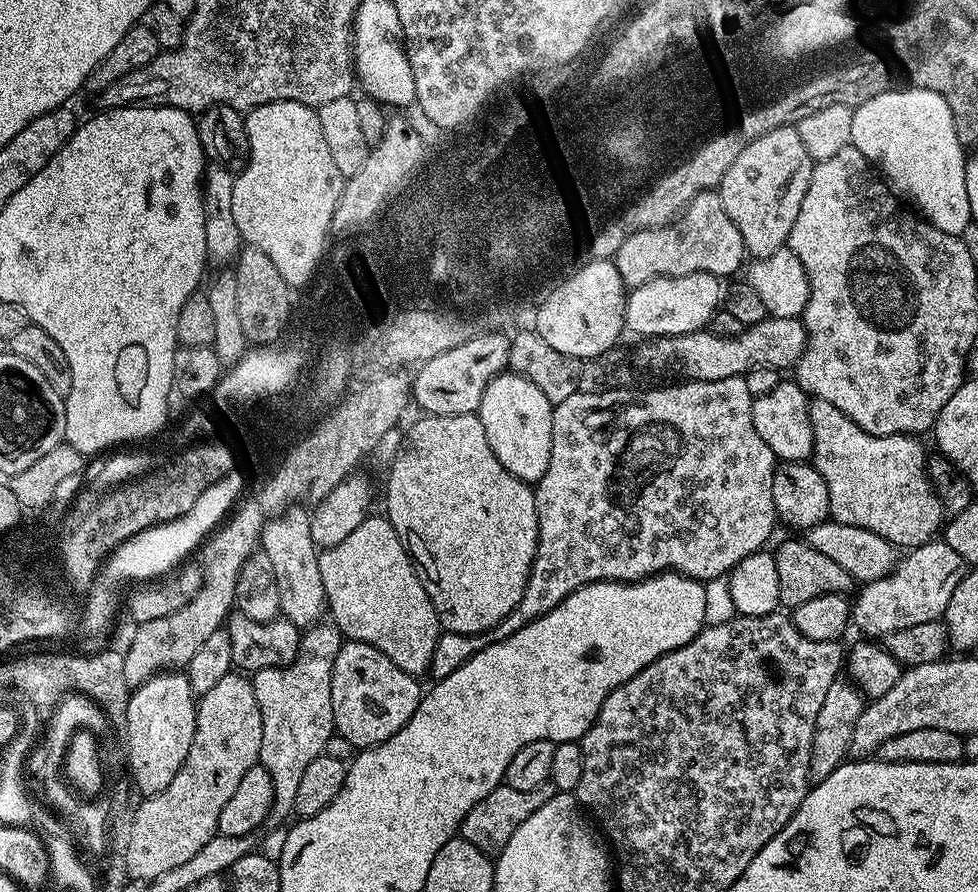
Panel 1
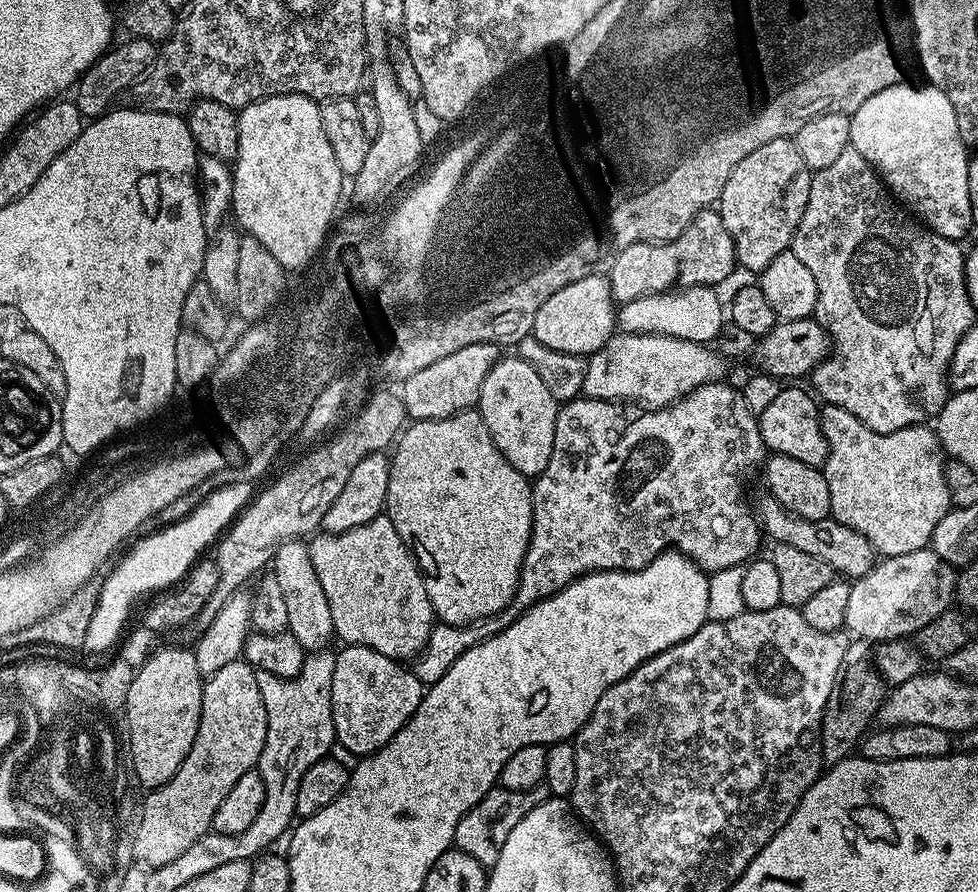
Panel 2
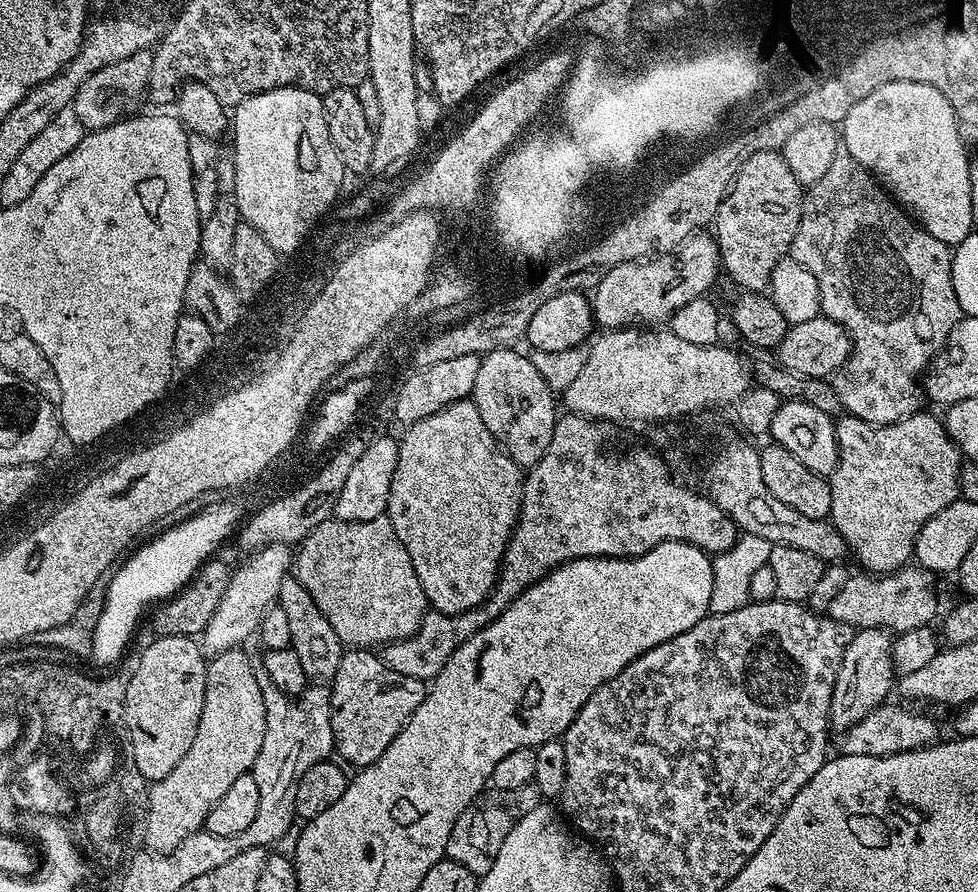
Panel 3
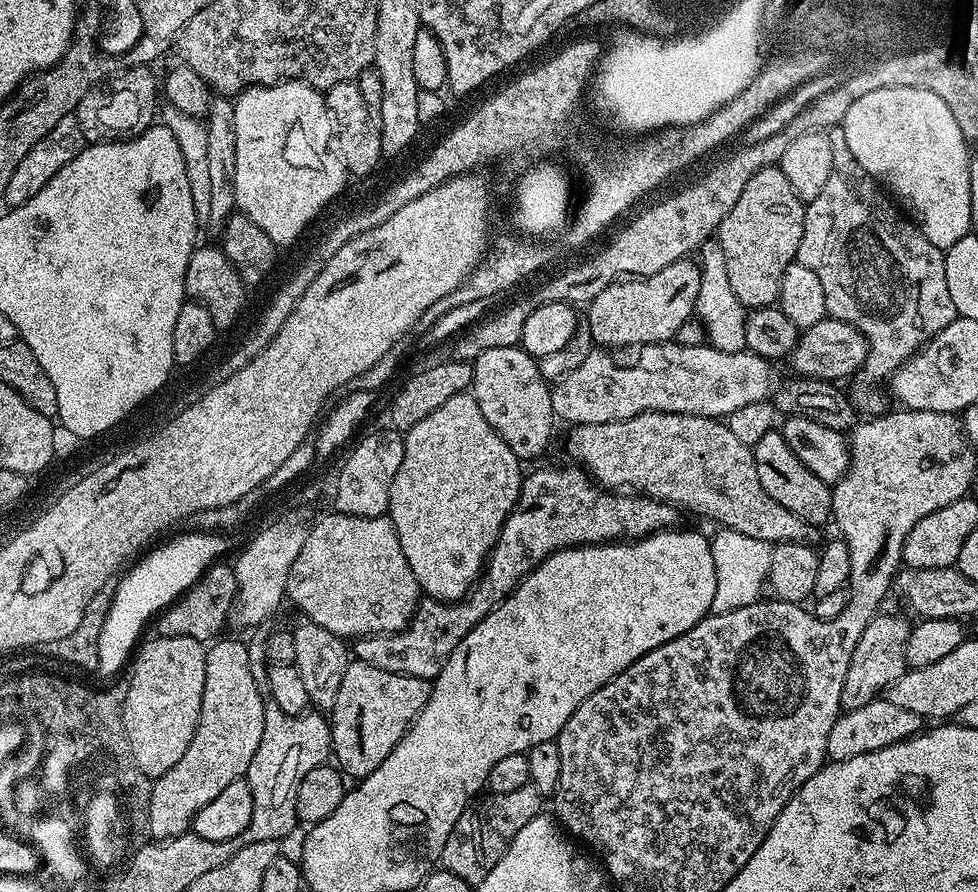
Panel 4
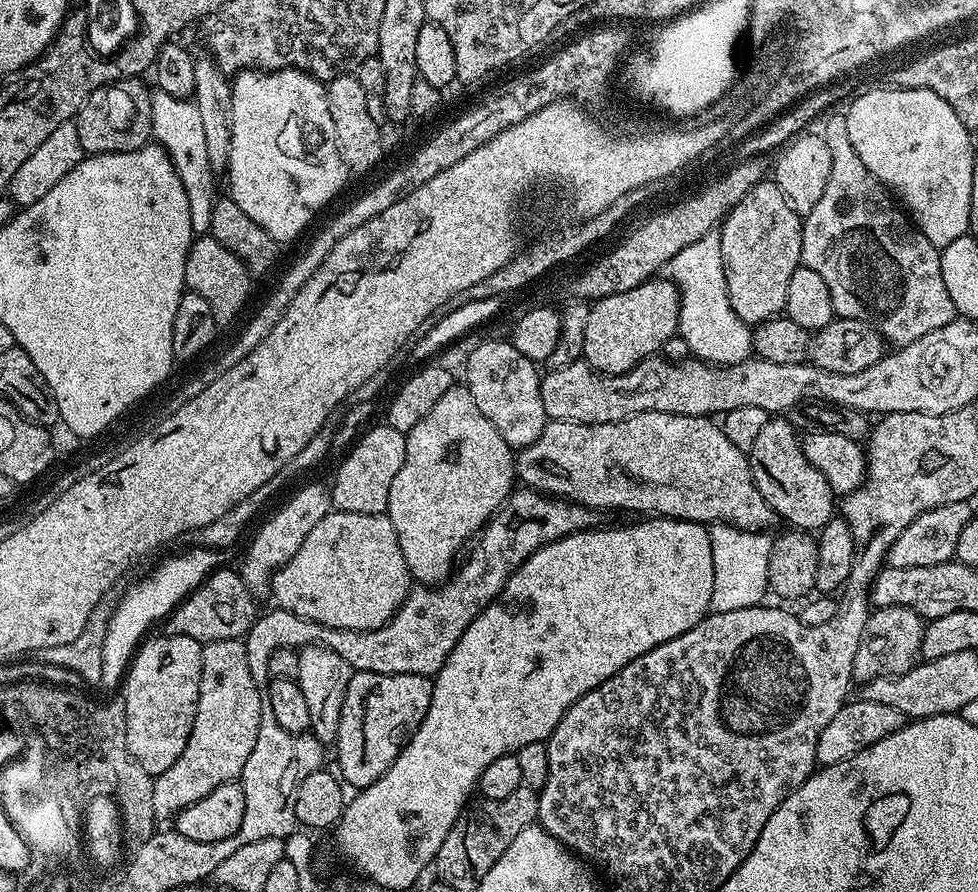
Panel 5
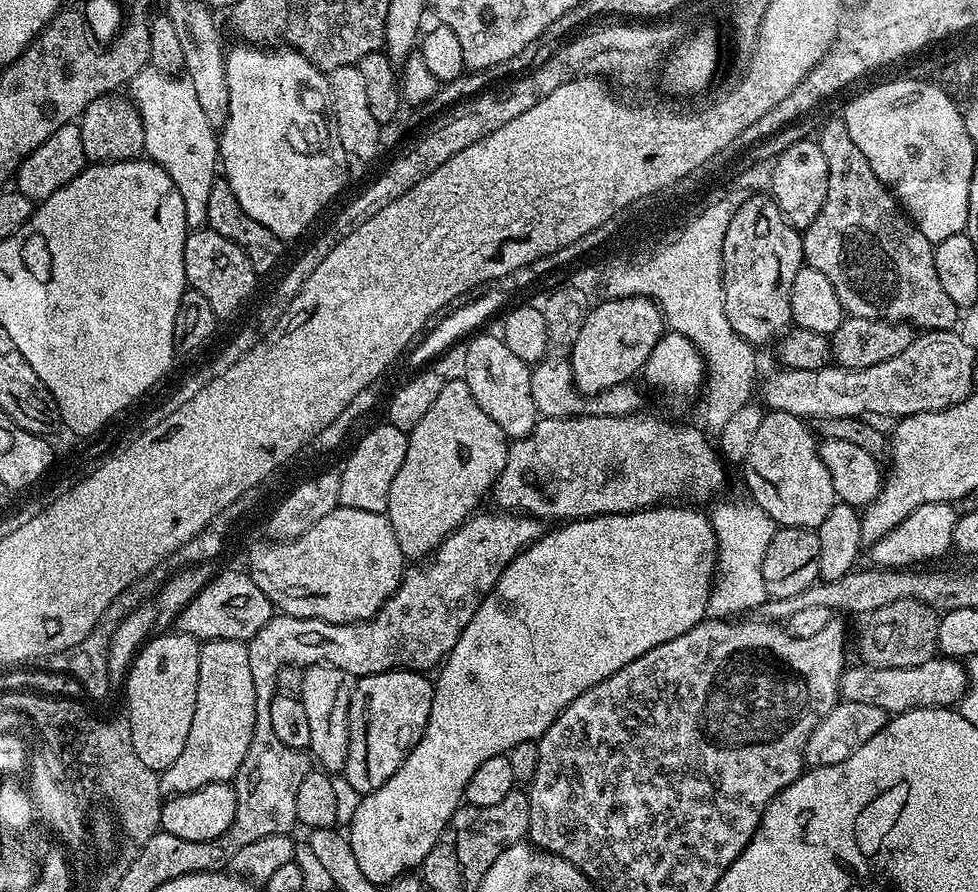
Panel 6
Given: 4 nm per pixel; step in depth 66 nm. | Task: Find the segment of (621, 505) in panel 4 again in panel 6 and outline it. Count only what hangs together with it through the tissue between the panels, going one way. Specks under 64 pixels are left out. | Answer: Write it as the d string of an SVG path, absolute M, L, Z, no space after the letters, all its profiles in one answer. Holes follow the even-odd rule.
M491 510L485 516L481 514L473 515L471 518L465 520L462 526L458 526L449 534L445 540L436 548L434 555L431 558L425 558L419 562L413 563L411 566L404 569L404 580L398 586L398 590L394 590L391 598L385 602L380 608L378 614L380 624L388 624L388 652L396 652L396 648L400 648L400 644L404 644L404 640L408 640L408 660L412 660L413 672L427 673L428 668L435 669L437 665L443 661L444 657L450 654L450 650L454 650L454 646L458 642L458 638L462 634L462 630L466 630L466 626L470 622L470 618L474 618L474 614L478 610L478 606L484 601L488 591L496 585L498 578L502 578L502 570L506 570L506 566L510 566L512 559L517 556L523 548L527 548L529 544L533 544L535 540L539 540L544 535L546 528L537 517L529 516L527 514L513 514L507 510Z

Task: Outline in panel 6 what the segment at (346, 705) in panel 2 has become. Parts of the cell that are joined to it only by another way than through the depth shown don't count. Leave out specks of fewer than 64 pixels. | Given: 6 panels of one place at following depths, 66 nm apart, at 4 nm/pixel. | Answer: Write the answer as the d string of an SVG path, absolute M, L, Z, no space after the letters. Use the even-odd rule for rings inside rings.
M393 670L359 677L350 698L350 746L342 779L360 796L369 796L402 766L426 730L434 684L425 673Z

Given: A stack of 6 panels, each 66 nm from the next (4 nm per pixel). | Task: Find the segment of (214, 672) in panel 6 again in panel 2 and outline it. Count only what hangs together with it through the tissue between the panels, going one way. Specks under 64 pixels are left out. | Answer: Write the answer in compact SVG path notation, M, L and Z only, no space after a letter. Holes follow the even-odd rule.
M241 658L234 662L226 662L226 666L222 666L222 670L218 670L213 676L205 679L204 693L202 694L202 714L198 722L198 734L194 734L194 746L190 746L190 754L186 754L182 766L178 766L178 774L174 774L174 778L170 778L162 786L151 789L147 793L149 796L146 798L143 797L142 800L144 806L143 828L139 828L138 833L135 835L137 837L140 856L147 857L148 860L152 861L152 864L164 863L165 860L172 862L174 858L179 858L186 850L190 850L190 846L194 846L194 842L198 842L204 836L209 835L212 832L214 814L218 814L218 806L222 806L222 798L226 798L226 794L230 794L230 789L234 787L234 782L238 782L238 778L242 778L242 774L253 771L259 765L262 746L266 742L266 706L262 702L262 694L258 690L256 673L257 669L253 668L247 660Z

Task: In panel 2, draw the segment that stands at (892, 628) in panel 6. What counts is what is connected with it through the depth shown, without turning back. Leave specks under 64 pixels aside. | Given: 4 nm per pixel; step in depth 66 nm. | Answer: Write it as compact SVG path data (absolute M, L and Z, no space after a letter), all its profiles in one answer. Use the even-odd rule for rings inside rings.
M853 639L846 650L846 658L842 658L842 666L838 666L838 678L834 678L834 690L830 690L830 698L826 698L826 710L820 723L820 754L825 765L831 766L847 760L857 751L860 741L869 731L868 723L872 724L877 719L877 712L885 695L886 685L870 663L869 641Z

